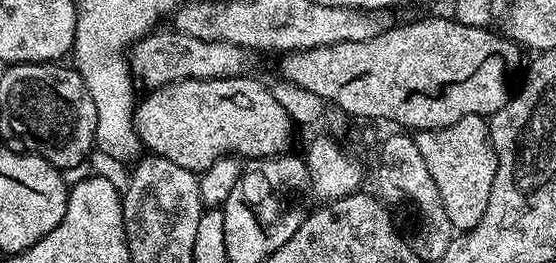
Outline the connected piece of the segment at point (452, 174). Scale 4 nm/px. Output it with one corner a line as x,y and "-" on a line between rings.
484,116
459,118
459,122
446,128
418,131
415,139
427,170
431,170
431,178
435,178
435,186
439,186
447,218
451,218
458,233
469,232
487,210
487,198
491,196
497,169
493,143
489,137
489,120

